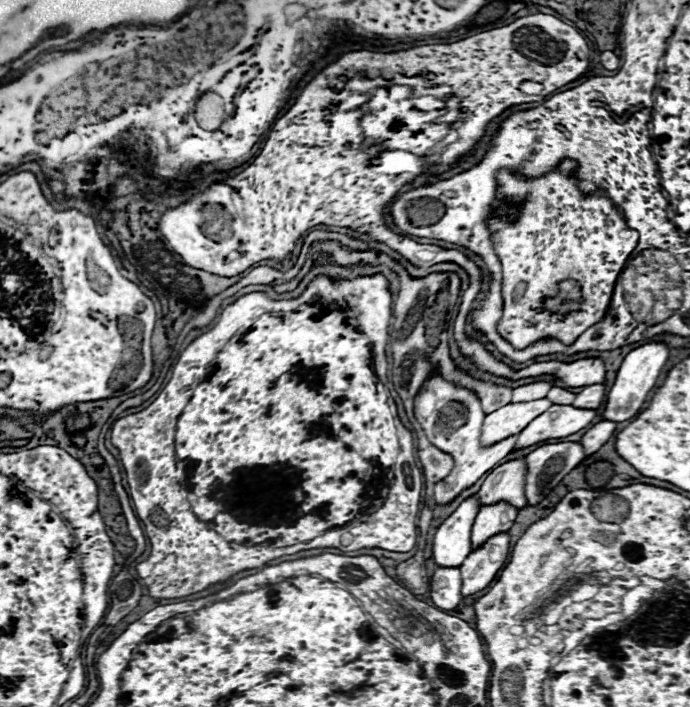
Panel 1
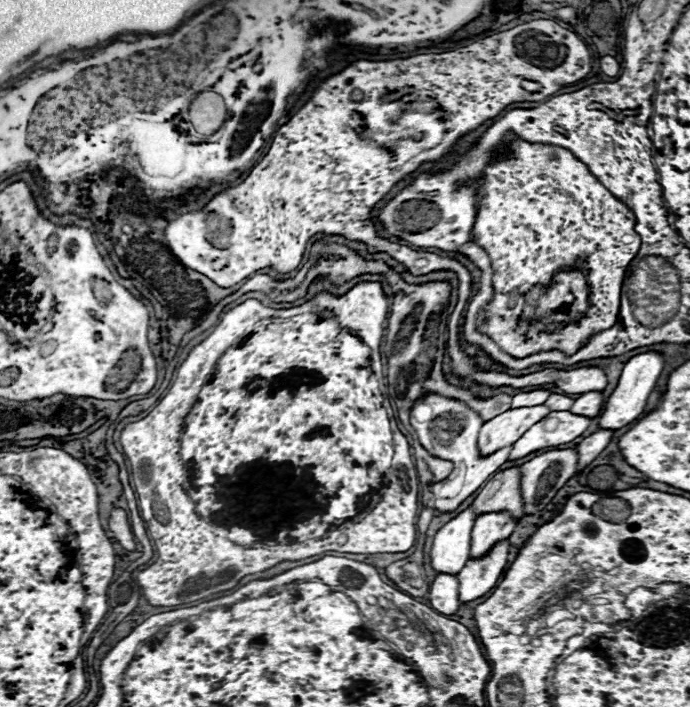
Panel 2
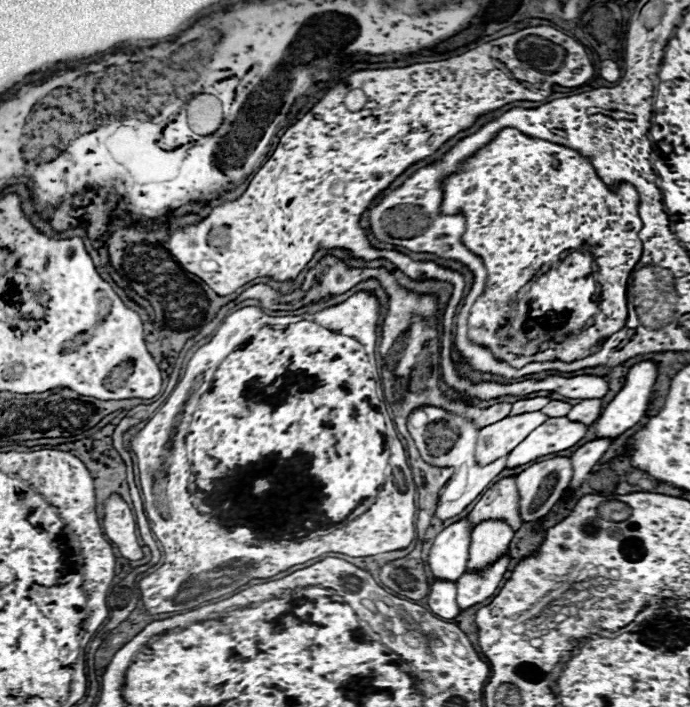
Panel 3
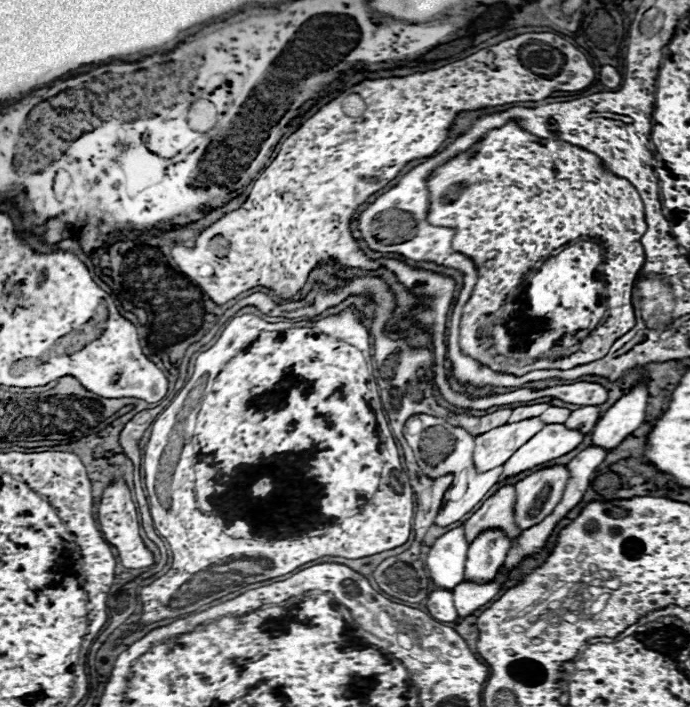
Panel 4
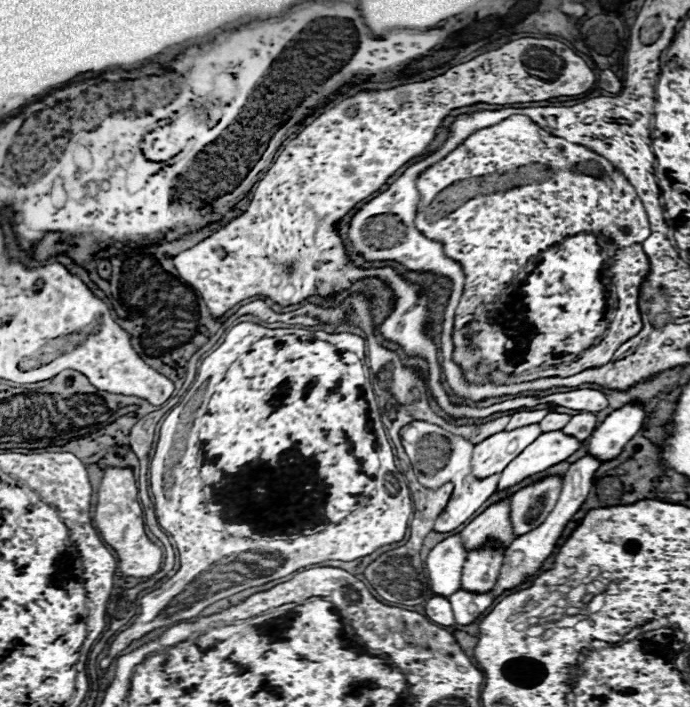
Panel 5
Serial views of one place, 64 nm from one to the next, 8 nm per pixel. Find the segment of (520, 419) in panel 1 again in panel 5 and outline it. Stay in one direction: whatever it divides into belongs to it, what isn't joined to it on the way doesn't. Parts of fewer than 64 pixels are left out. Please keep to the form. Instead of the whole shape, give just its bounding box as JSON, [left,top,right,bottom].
[472,424,540,478]

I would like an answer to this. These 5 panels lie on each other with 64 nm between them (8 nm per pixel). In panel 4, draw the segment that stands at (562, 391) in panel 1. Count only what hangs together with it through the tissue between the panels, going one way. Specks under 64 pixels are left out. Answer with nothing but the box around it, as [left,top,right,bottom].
[542,406,570,424]

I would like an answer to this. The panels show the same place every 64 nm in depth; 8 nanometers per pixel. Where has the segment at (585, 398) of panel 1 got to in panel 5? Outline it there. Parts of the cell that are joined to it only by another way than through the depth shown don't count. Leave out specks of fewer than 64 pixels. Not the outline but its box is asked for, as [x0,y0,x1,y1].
[564,412,596,442]

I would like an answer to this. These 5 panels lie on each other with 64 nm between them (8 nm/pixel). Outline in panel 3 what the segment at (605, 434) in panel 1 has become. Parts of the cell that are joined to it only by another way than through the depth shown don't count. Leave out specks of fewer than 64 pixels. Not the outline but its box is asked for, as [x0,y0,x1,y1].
[570,438,610,488]

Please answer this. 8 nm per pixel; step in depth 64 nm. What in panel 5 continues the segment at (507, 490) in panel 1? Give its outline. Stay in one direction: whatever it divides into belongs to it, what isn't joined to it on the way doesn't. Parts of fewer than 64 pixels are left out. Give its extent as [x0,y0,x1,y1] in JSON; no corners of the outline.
[462,494,516,550]

